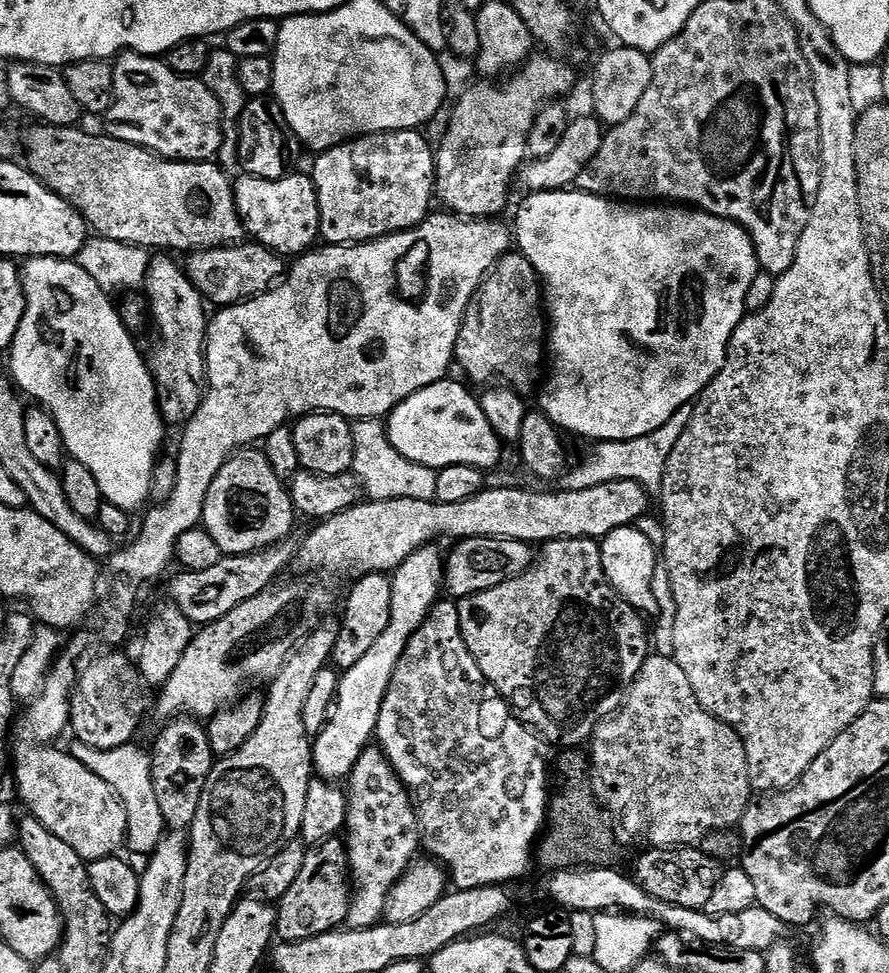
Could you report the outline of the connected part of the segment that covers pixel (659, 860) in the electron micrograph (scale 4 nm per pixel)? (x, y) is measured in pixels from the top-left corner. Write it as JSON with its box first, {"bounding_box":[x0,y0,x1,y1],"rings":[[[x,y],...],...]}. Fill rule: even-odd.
{"bounding_box":[634,846,722,910],"rings":[[[696,846],[682,848],[652,848],[644,850],[636,860],[634,879],[646,894],[658,898],[674,906],[699,908],[701,910],[710,902],[710,894],[714,894],[714,886],[718,886],[722,864],[715,855],[707,856]]]}

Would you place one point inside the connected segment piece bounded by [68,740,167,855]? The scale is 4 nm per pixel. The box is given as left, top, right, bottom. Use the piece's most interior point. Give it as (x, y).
(128, 769)

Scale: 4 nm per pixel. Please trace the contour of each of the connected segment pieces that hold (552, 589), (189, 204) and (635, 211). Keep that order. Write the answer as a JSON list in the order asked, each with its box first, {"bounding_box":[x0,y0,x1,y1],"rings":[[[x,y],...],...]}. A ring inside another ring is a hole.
[{"bounding_box":[458,538,650,750],"rings":[[[566,538],[565,540],[548,540],[539,549],[538,555],[535,557],[534,563],[531,568],[522,573],[518,578],[510,578],[506,582],[502,582],[502,586],[494,586],[490,590],[482,590],[478,594],[473,596],[463,597],[459,601],[458,607],[460,609],[460,629],[462,630],[462,638],[466,642],[466,646],[470,650],[470,654],[474,658],[474,662],[478,662],[478,670],[482,670],[482,674],[485,676],[492,686],[498,690],[498,694],[504,697],[504,701],[508,703],[508,707],[512,709],[512,715],[515,719],[519,720],[521,724],[525,724],[528,728],[531,728],[536,733],[537,737],[543,738],[548,741],[549,745],[559,747],[564,750],[576,750],[581,746],[587,745],[591,741],[592,733],[596,731],[597,726],[602,723],[603,720],[607,720],[610,716],[615,716],[619,712],[620,708],[624,704],[624,697],[628,694],[628,687],[634,682],[634,678],[638,678],[638,674],[642,670],[642,666],[648,661],[650,655],[650,628],[643,624],[645,621],[641,619],[638,613],[635,612],[623,598],[620,597],[616,591],[609,586],[608,579],[606,578],[606,570],[602,570],[602,554],[600,553],[600,545],[597,541],[587,540],[586,538]]]},{"bounding_box":[22,122,245,254],"rings":[[[43,122],[33,125],[22,136],[22,156],[24,152],[28,159],[28,171],[54,194],[71,204],[96,236],[149,250],[171,250],[176,254],[200,252],[204,248],[222,248],[245,239],[244,223],[240,221],[236,209],[233,181],[228,181],[229,173],[219,163],[169,160],[147,148],[127,144],[125,140],[116,140],[107,134],[91,136],[83,132],[80,126],[54,128]]]},{"bounding_box":[514,190,762,442],"rings":[[[579,190],[559,192],[533,192],[523,197],[516,212],[514,240],[519,251],[532,263],[540,276],[542,300],[550,321],[550,364],[552,377],[544,389],[541,387],[539,411],[546,413],[556,427],[565,433],[585,436],[589,442],[642,438],[651,431],[665,426],[680,407],[692,404],[705,386],[722,370],[728,357],[728,343],[734,330],[746,315],[744,303],[750,291],[750,282],[762,271],[756,257],[756,247],[741,224],[723,220],[709,212],[691,206],[665,206],[660,202],[621,202],[607,196],[591,196]]]}]

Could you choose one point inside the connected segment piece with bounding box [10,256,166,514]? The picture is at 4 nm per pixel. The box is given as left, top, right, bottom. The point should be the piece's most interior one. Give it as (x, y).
(73, 354)

